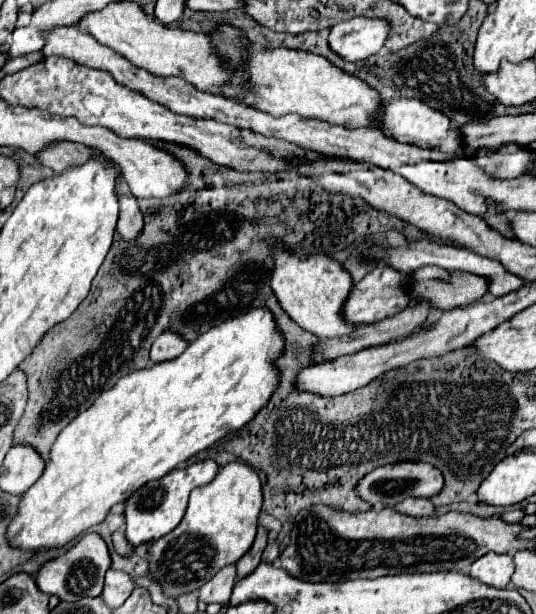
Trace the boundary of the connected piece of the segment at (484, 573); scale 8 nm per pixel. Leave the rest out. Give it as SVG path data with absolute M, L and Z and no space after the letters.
M486 553L480 559L476 559L470 567L470 577L478 579L480 583L486 583L490 587L506 587L510 583L510 577L514 573L512 555L498 555L498 553Z

